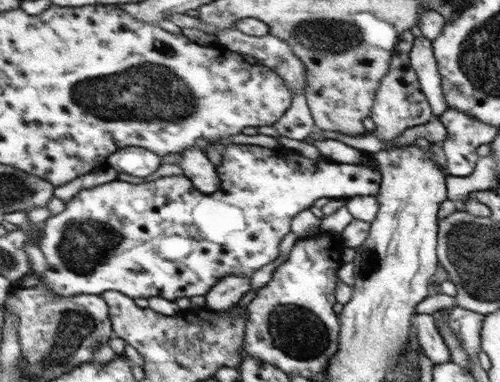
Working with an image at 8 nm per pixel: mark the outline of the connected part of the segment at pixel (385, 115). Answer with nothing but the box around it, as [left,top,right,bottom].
[370,30,436,145]

